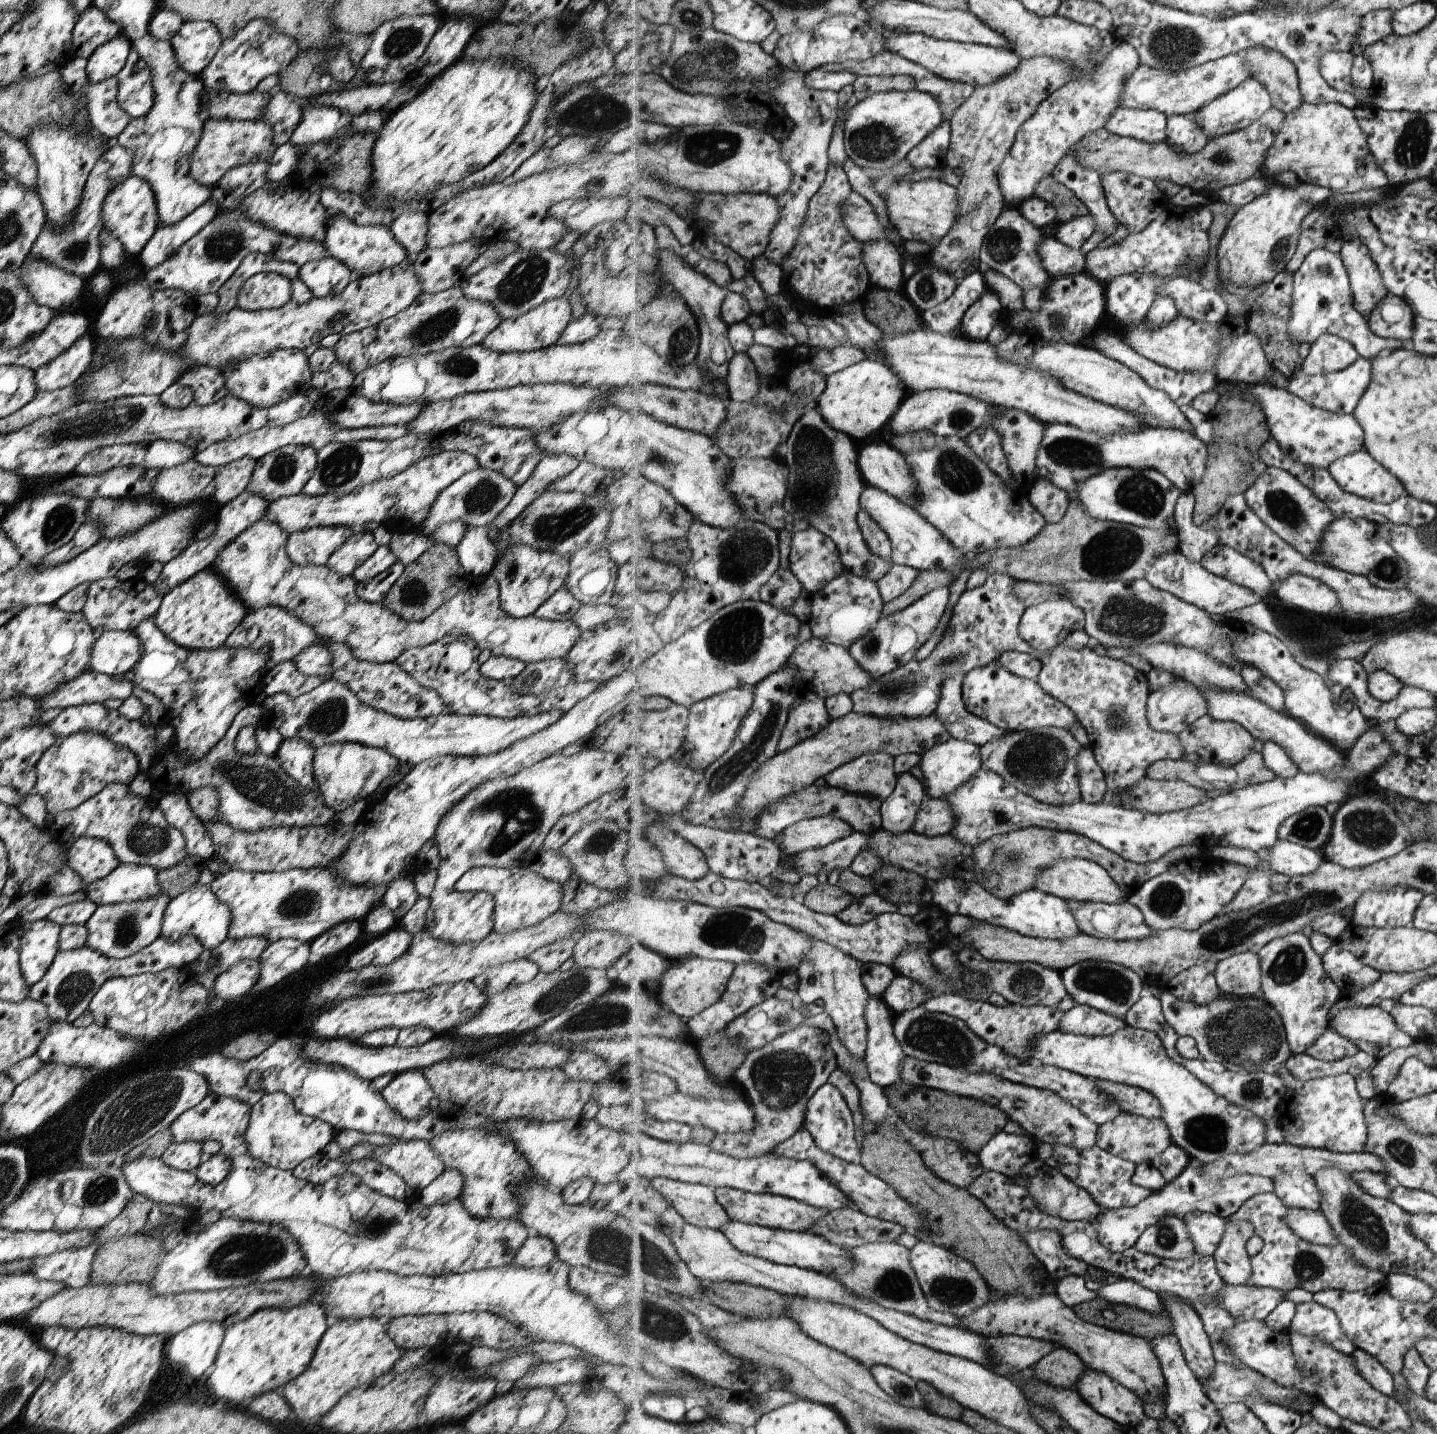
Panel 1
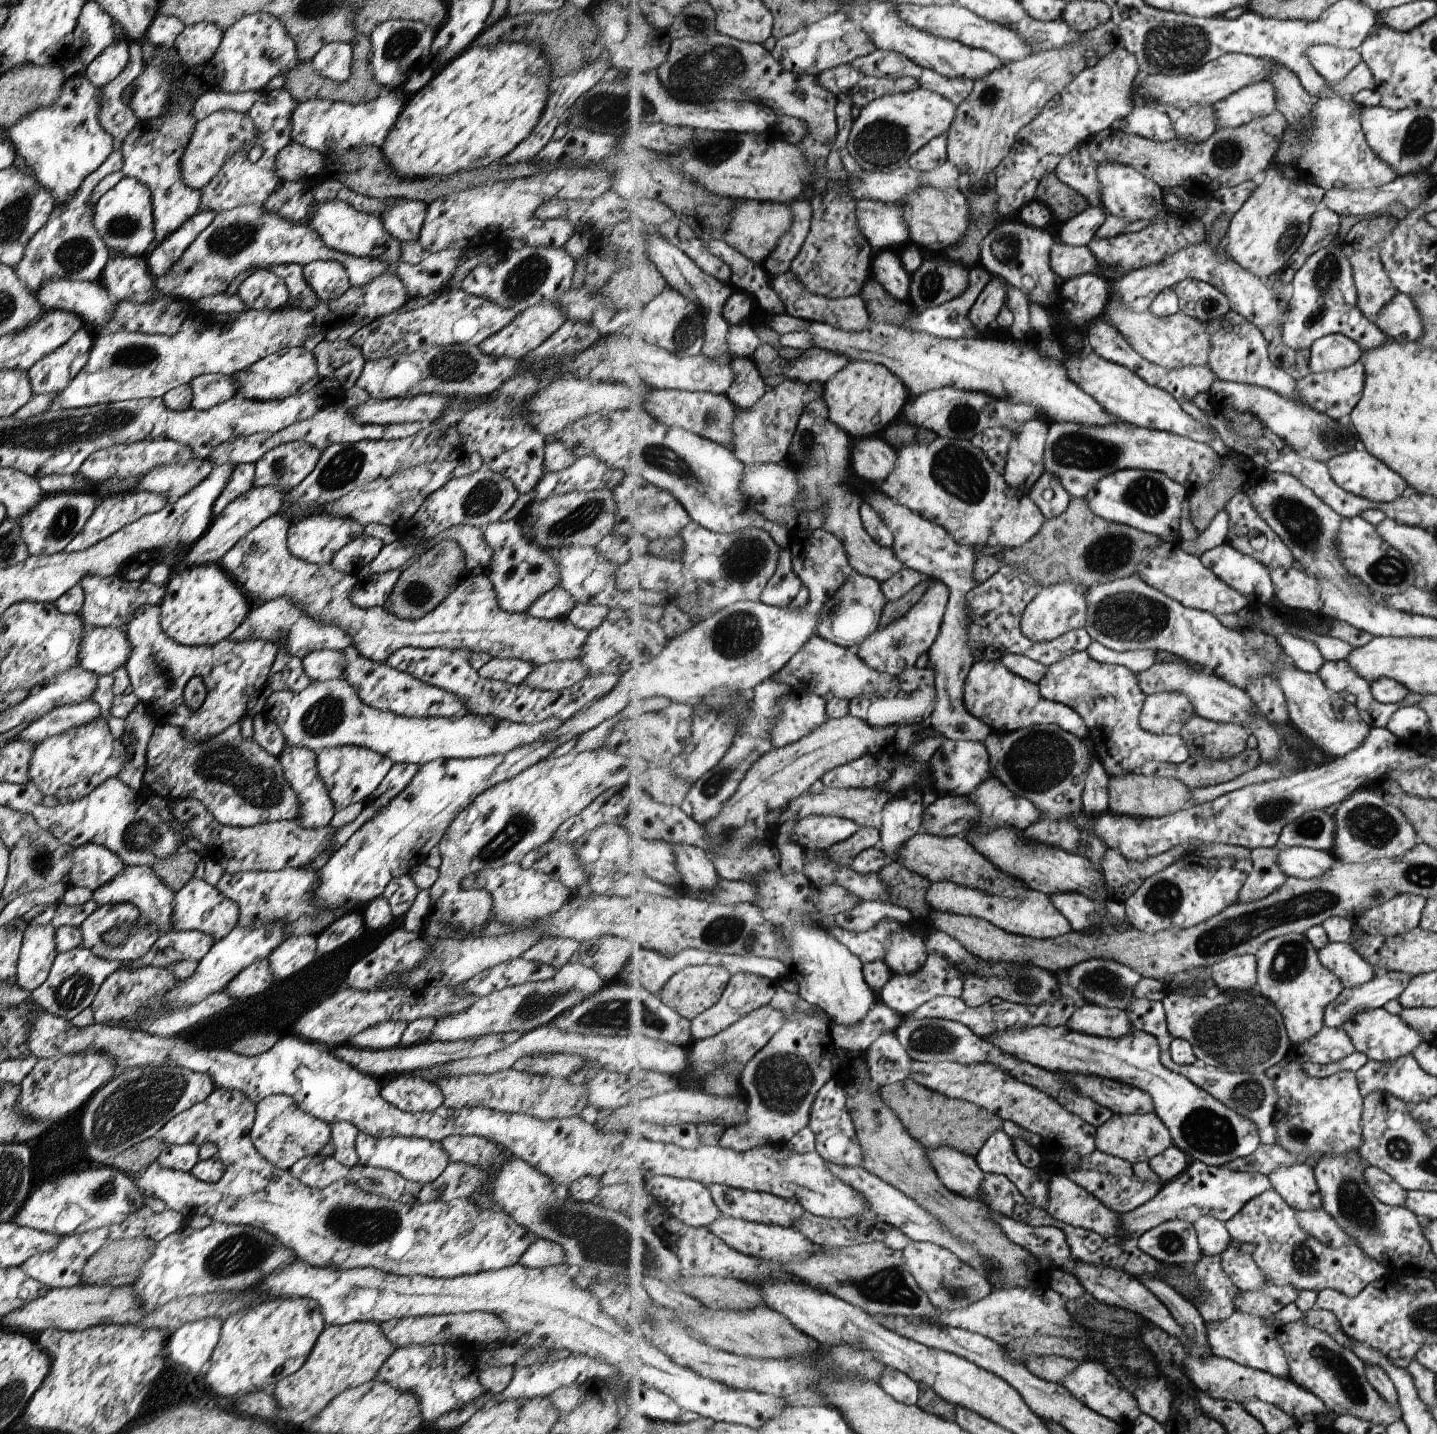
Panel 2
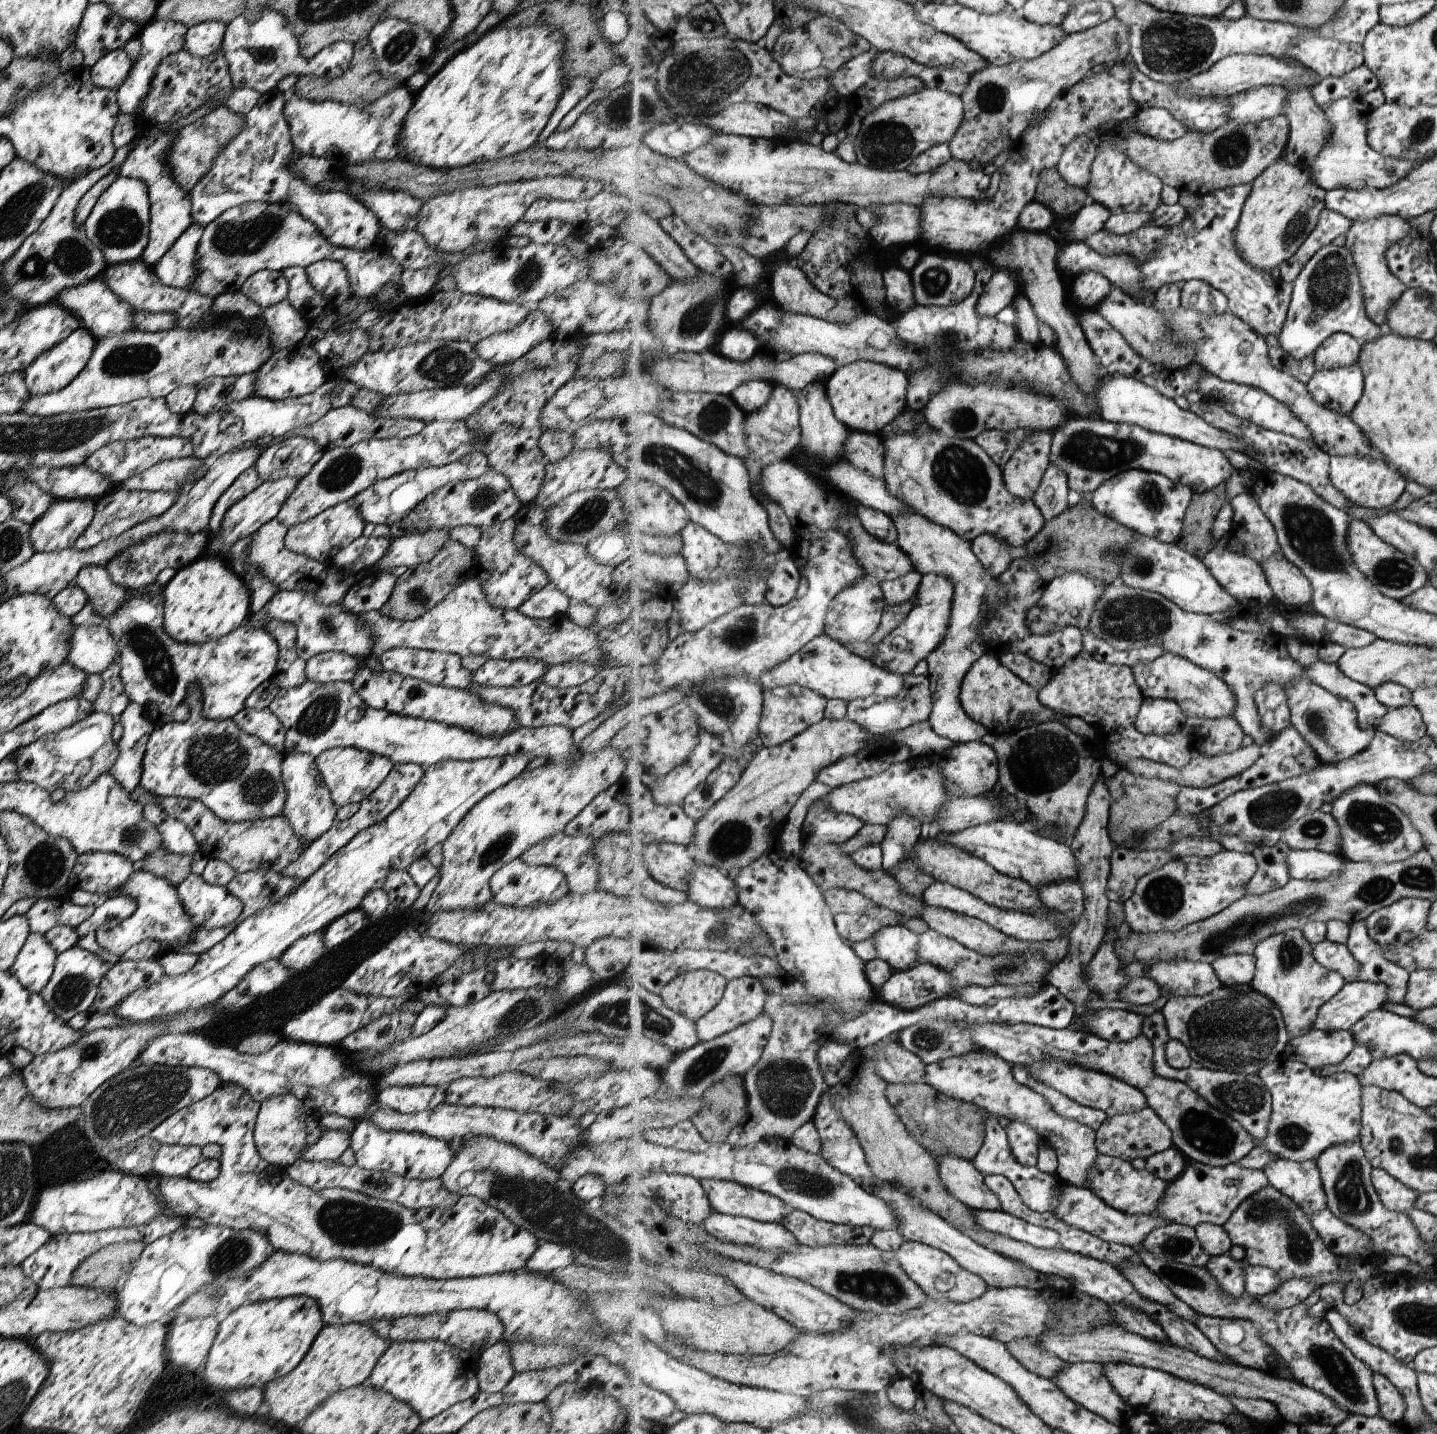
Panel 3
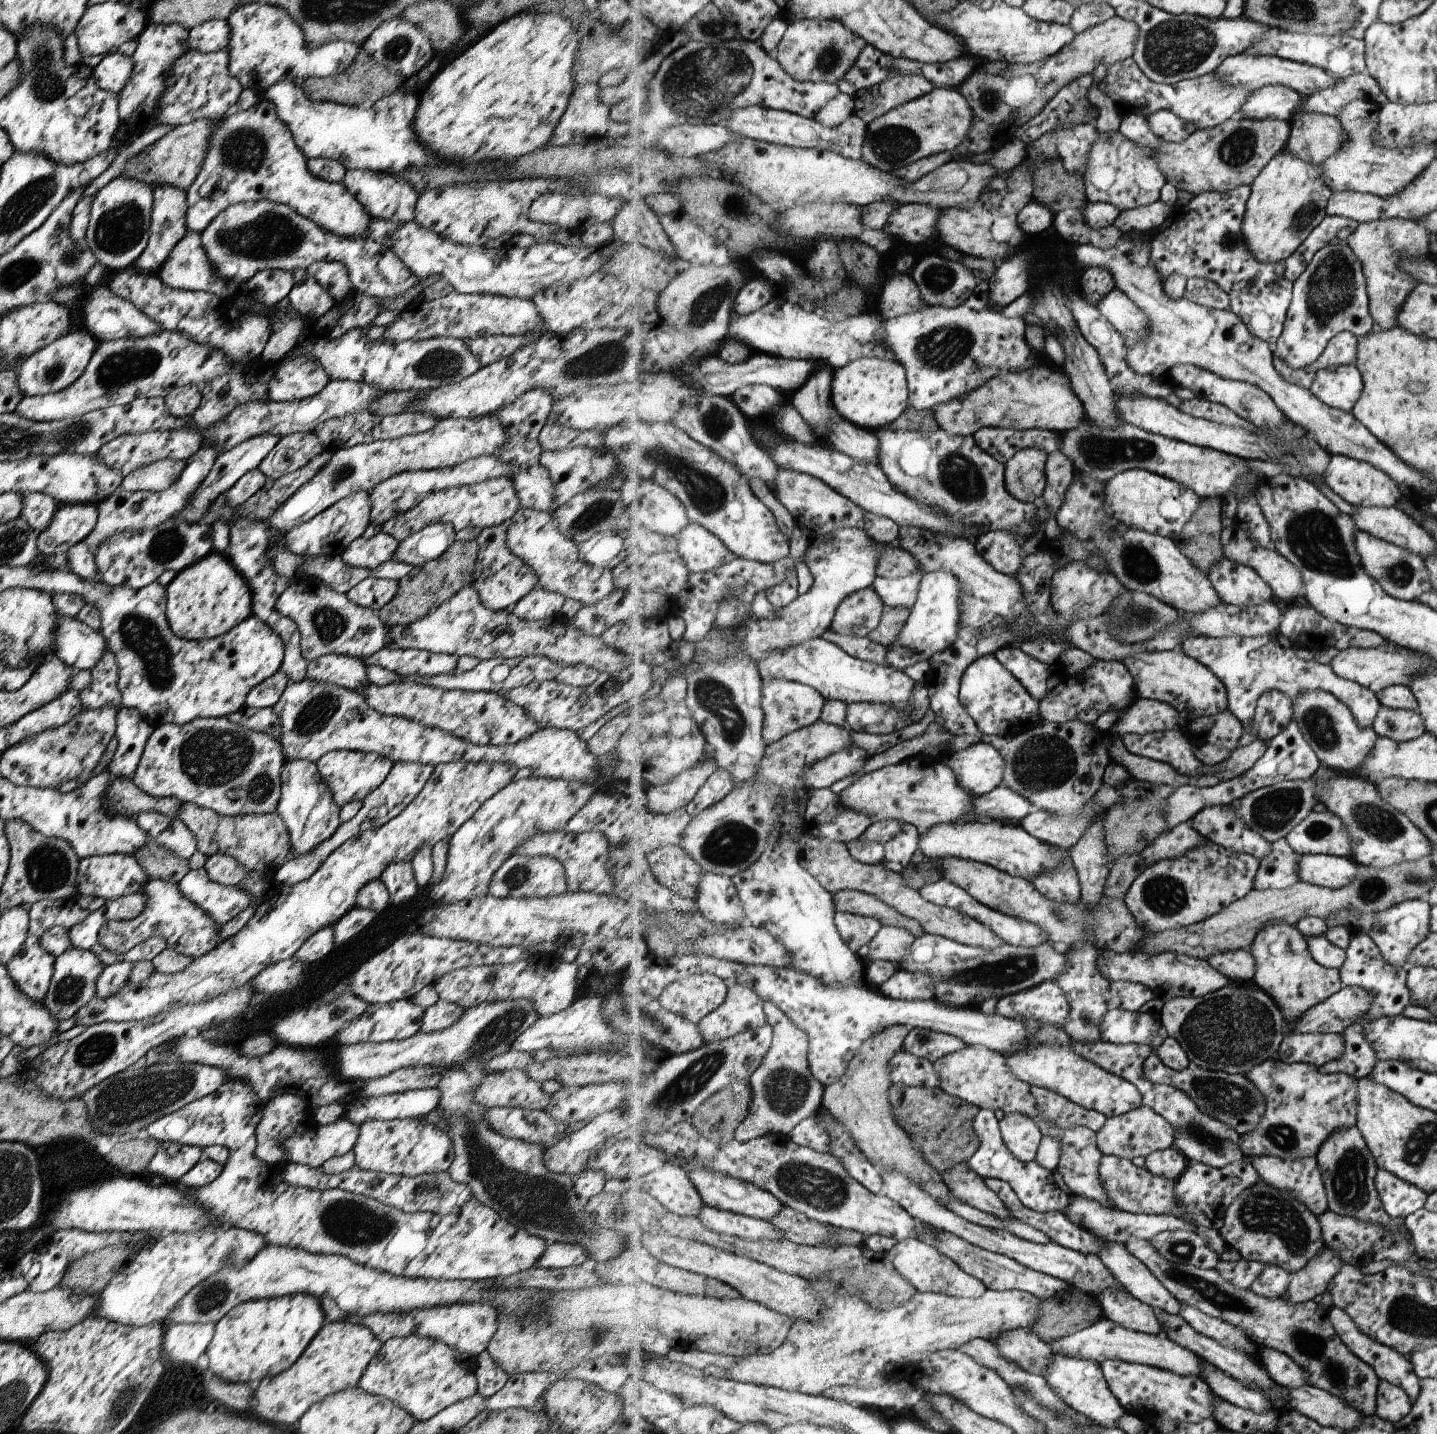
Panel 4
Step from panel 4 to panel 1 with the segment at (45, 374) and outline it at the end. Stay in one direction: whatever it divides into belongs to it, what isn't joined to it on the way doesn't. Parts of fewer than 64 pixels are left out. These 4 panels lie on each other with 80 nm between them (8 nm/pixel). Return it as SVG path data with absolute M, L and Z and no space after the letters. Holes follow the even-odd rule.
M77 339L65 352L36 368L34 381L39 391L54 391L74 383L88 368L94 352L94 339Z

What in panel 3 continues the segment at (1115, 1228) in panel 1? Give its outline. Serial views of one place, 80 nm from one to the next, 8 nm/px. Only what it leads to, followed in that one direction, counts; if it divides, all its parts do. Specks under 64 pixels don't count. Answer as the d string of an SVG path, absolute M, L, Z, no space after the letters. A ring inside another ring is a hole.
M1197 1161L1189 1162L1186 1171L1174 1181L1168 1184L1164 1197L1163 1205L1159 1205L1154 1214L1147 1214L1155 1217L1161 1217L1171 1223L1181 1223L1190 1227L1196 1227L1198 1224L1212 1222L1224 1226L1231 1218L1231 1215L1246 1202L1250 1196L1257 1195L1259 1191L1269 1187L1270 1180L1266 1172L1261 1169L1246 1169L1239 1163L1231 1163L1224 1167L1214 1167Z

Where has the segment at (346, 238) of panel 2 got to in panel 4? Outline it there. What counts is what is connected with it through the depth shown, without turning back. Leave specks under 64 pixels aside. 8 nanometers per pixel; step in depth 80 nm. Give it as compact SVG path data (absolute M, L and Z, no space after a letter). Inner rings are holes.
M259 95L258 101L244 111L229 110L214 127L209 138L206 155L195 180L185 191L186 230L200 233L210 222L229 205L265 199L292 208L297 214L312 220L317 227L338 237L367 239L370 214L355 200L341 183L330 183L314 177L306 167L306 158L294 143L285 123L276 115L275 105L267 97Z

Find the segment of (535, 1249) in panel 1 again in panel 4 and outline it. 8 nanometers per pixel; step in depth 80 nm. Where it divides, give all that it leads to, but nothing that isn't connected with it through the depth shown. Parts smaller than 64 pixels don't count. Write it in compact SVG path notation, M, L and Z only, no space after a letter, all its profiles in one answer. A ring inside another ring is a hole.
M552 1243L543 1249L534 1266L542 1269L562 1269L587 1264L586 1252L579 1245Z

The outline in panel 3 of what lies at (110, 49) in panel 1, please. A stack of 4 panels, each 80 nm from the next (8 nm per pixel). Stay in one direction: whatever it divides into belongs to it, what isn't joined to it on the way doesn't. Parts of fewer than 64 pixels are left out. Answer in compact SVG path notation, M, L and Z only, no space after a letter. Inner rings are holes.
M122 47L103 52L90 66L90 81L99 90L116 90L131 71L131 61Z

